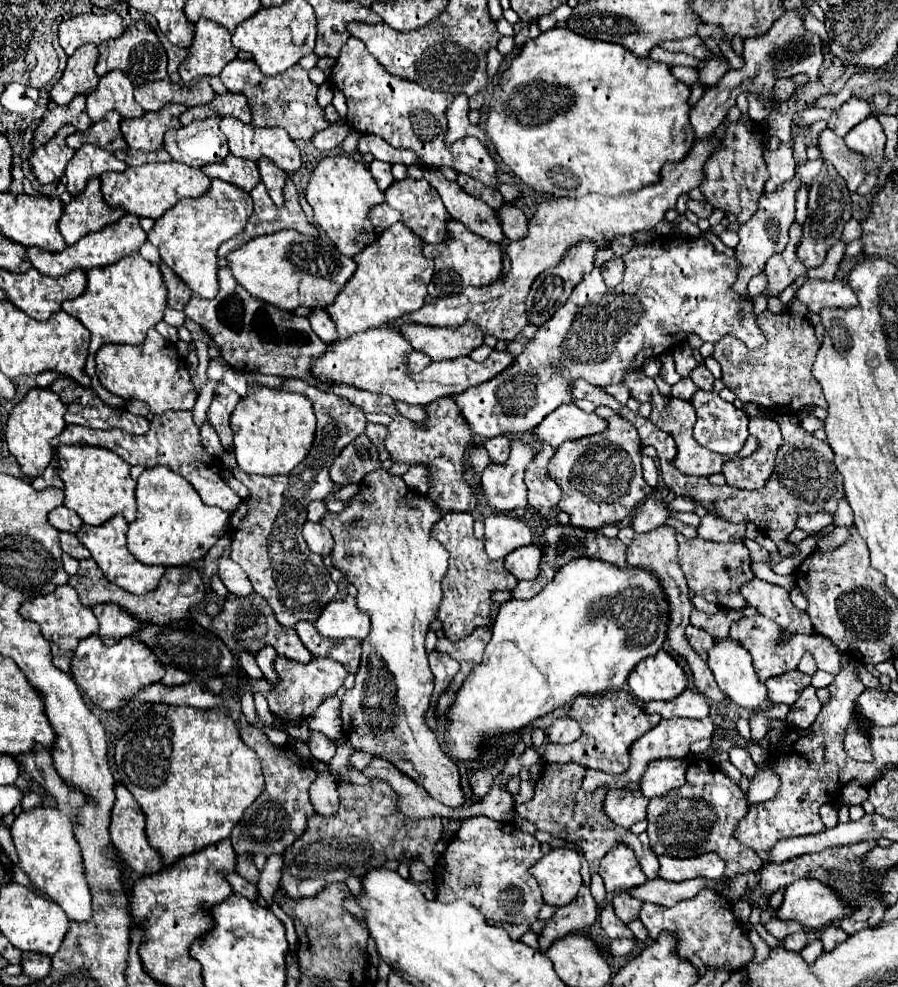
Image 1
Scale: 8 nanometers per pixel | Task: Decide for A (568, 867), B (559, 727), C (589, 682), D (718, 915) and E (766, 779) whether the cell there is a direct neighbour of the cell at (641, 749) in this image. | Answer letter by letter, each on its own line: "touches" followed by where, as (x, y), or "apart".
A: apart
B: apart
C: apart
D: apart
E: apart

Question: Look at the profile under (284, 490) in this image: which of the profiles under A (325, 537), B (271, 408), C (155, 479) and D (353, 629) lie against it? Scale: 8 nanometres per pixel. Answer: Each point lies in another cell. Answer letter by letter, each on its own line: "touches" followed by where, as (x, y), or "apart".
A: touches (306, 542)
B: touches (301, 460)
C: touches (229, 521)
D: touches (324, 607)

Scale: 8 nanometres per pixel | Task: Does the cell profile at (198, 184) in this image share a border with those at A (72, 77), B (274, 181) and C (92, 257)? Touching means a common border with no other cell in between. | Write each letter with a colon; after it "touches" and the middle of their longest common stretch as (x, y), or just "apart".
A: apart
B: apart
C: touches (131, 214)

